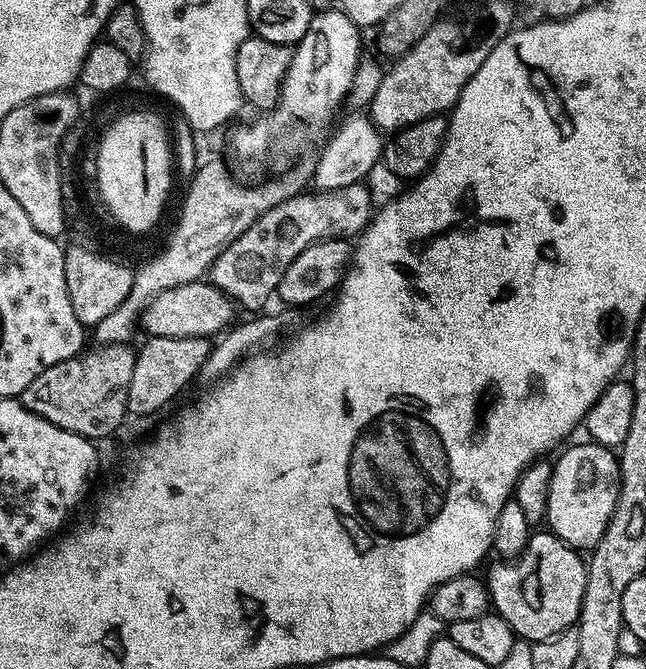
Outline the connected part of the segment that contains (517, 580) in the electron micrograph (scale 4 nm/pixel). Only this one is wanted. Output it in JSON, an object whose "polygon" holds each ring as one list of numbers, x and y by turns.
{"polygon":[[551,530,533,531,522,555,496,563,500,564,486,575,488,597,496,615,516,631,519,639,535,642,550,638,550,634,558,634,579,621,588,566,577,549,559,540]]}

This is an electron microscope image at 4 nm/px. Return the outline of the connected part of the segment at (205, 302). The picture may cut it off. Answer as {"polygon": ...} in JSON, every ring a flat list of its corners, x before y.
{"polygon":[[207,279,186,282,182,286,167,288,147,304,140,314,139,327,145,328,148,336,162,338,198,338,207,336,216,338,225,330,233,327,237,319,237,305,222,290,218,290]]}

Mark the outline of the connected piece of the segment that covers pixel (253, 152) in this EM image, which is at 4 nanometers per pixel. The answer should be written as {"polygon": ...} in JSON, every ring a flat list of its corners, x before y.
{"polygon":[[333,6,327,10,317,11,313,15,306,34,299,44,295,45,284,85,280,87,280,101,277,102,276,107,257,115,260,116,257,120,242,125,232,136,230,164,241,181,263,182,284,175,297,163,296,155,300,152,300,143,318,135,320,128,326,127,339,114,340,107,345,107,348,91,352,89,354,82,356,67,362,59,360,36,362,36,360,27,340,11,339,7]]}

